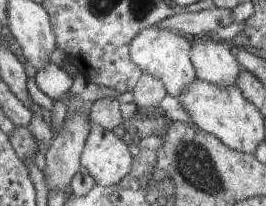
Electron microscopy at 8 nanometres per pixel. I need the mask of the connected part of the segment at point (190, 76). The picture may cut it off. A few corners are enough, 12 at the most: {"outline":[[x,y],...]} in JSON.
{"outline":[[159,25],[131,43],[134,62],[178,97],[197,76],[193,40]]}

